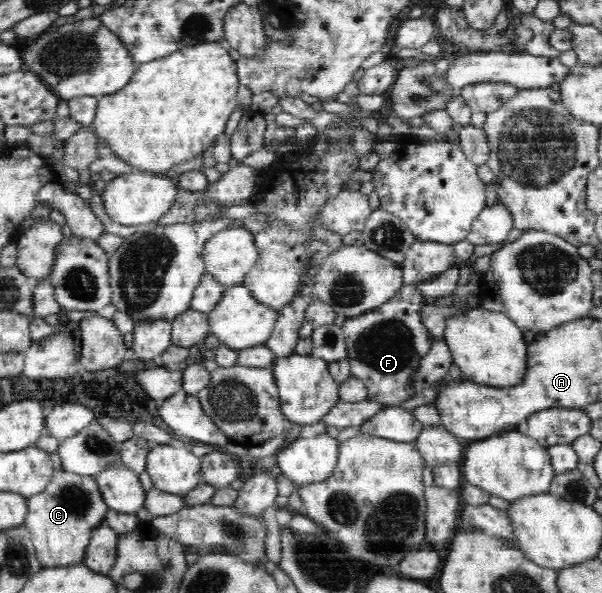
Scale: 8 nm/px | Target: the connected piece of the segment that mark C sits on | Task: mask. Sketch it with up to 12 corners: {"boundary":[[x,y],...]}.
{"boundary":[[64,469],[28,498],[44,568],[82,564],[109,511],[96,478]]}

